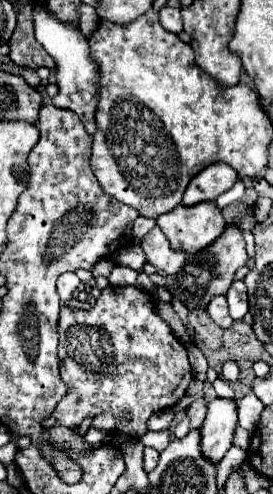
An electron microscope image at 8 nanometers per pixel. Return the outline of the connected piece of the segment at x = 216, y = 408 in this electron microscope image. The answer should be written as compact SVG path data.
M215 398L207 406L207 418L201 424L201 450L203 458L219 464L225 452L231 448L233 430L237 426L237 402Z

